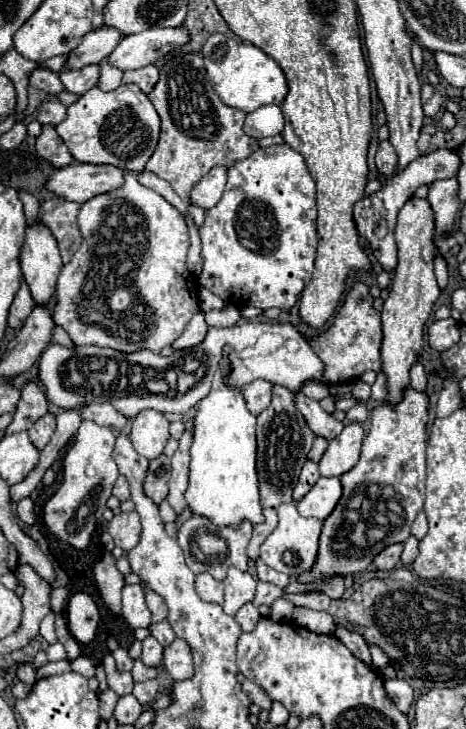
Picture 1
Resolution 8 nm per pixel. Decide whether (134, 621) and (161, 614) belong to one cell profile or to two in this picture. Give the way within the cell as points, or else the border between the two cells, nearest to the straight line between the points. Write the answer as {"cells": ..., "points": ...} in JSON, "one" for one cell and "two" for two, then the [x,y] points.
{"cells":"two","points":[[140,583],[145,593],[145,600],[147,606],[149,607],[149,610],[152,614],[152,623]]}

